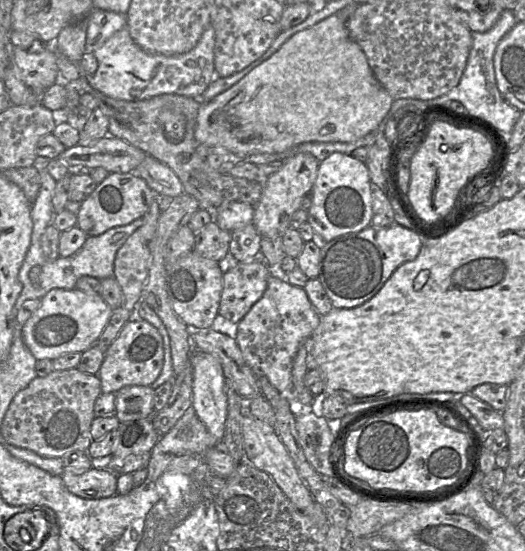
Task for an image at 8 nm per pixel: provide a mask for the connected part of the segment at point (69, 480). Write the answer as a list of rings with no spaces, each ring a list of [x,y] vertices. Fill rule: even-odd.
[[[93,467],[83,474],[64,471],[60,477],[72,494],[85,499],[100,499],[117,493],[117,476],[105,467]]]

